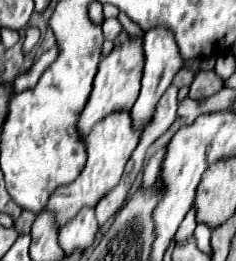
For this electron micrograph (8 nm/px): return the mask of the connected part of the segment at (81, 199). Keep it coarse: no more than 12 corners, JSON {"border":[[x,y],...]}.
{"border":[[129,110],[85,138],[87,166],[45,210],[69,222],[117,186],[141,130]]}

